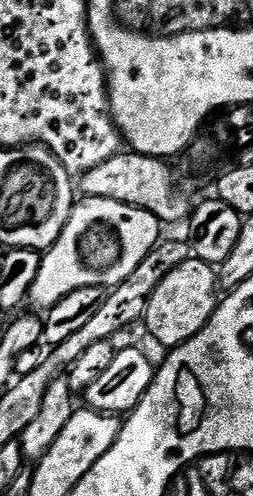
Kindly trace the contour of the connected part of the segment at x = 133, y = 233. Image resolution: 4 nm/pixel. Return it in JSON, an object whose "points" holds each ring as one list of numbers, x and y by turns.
{"points":[[81,196,74,203,71,214,67,218,67,226,63,226,63,234,49,247,41,257,39,274,35,278,35,286,31,286,28,303,37,308,48,310,54,308,60,300,67,298,71,290,79,290,87,286,112,290,121,284,151,254,151,250,162,239,163,225,155,214,142,208,127,206,123,202,115,202,111,198,95,198,94,196]]}

